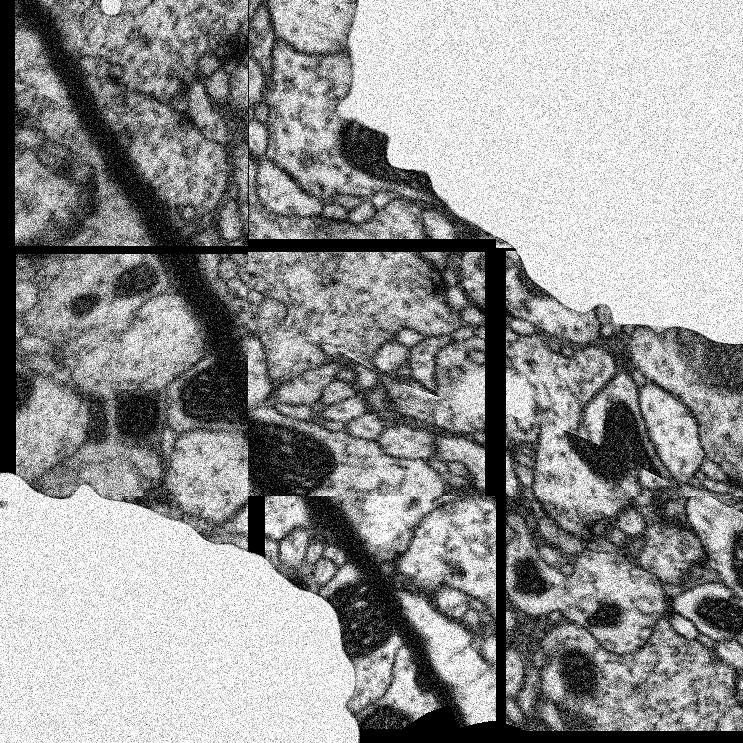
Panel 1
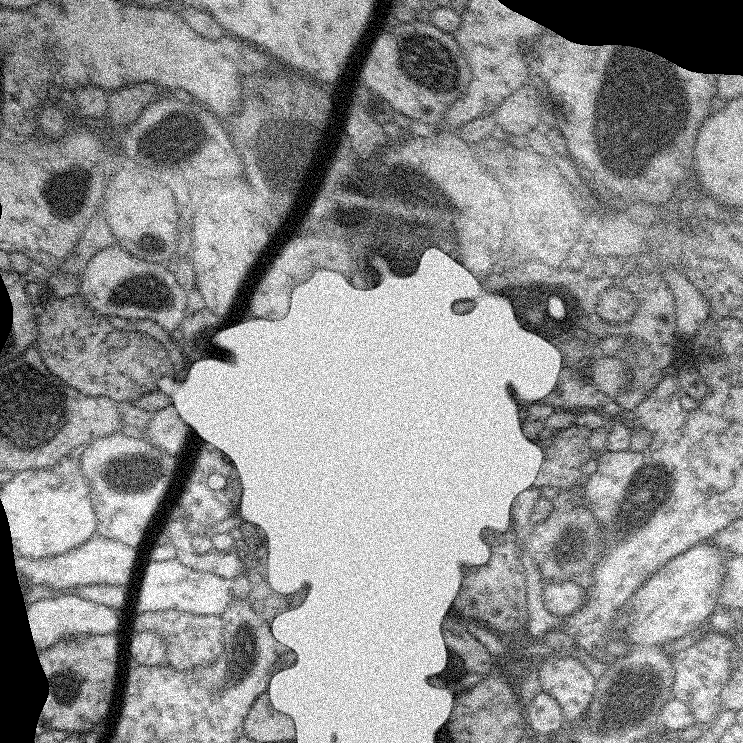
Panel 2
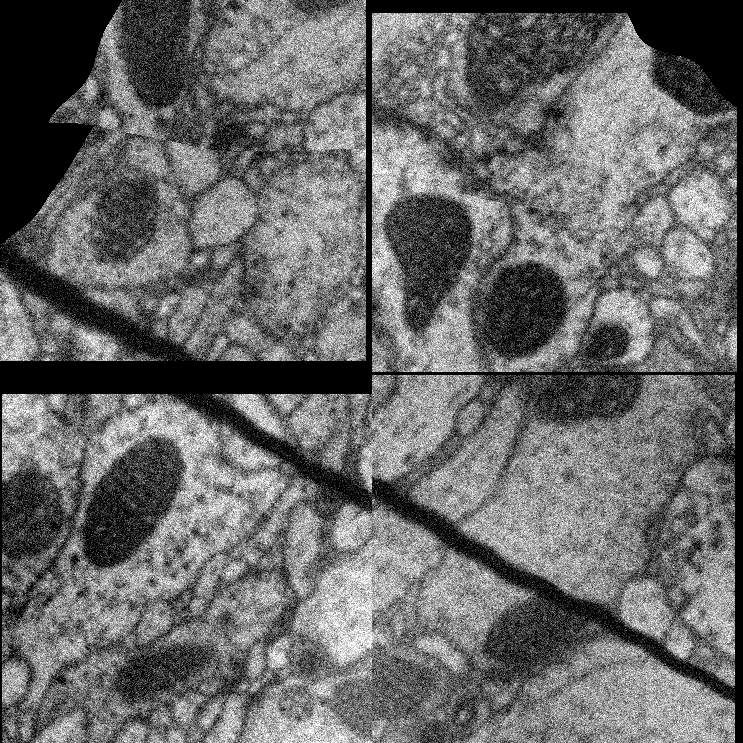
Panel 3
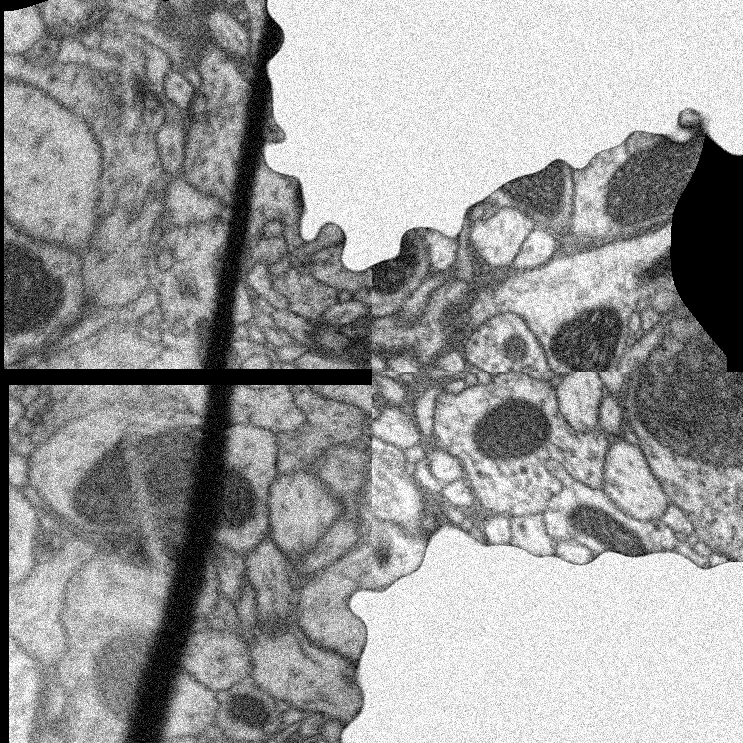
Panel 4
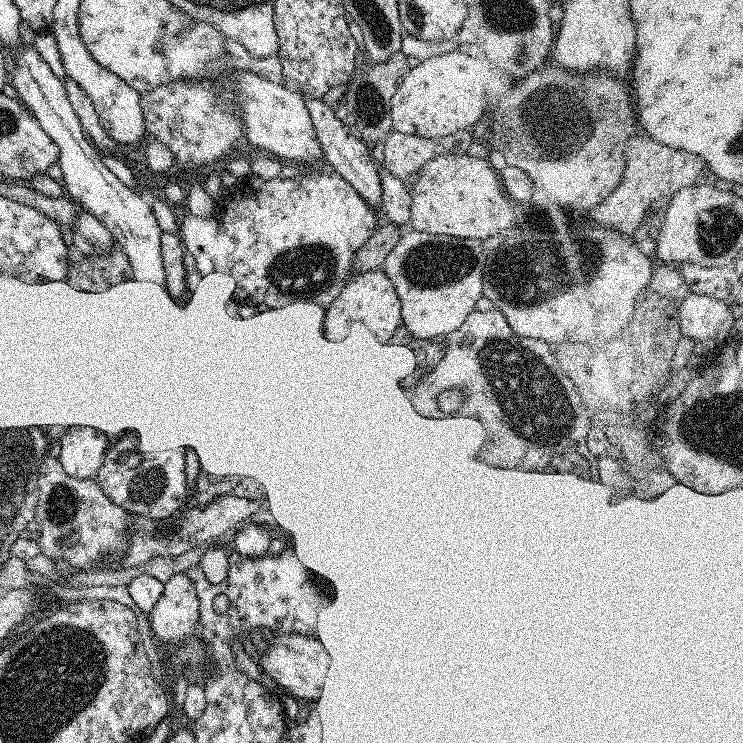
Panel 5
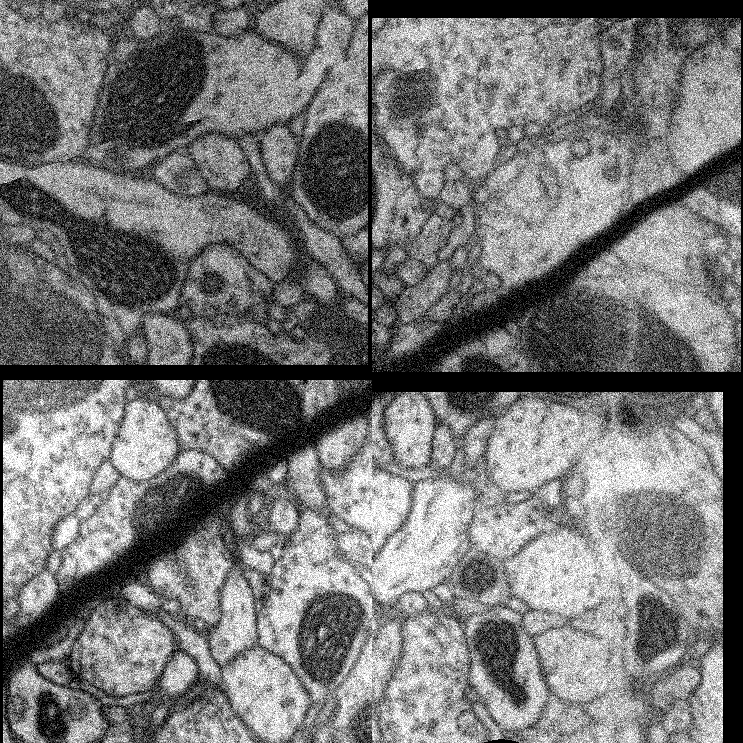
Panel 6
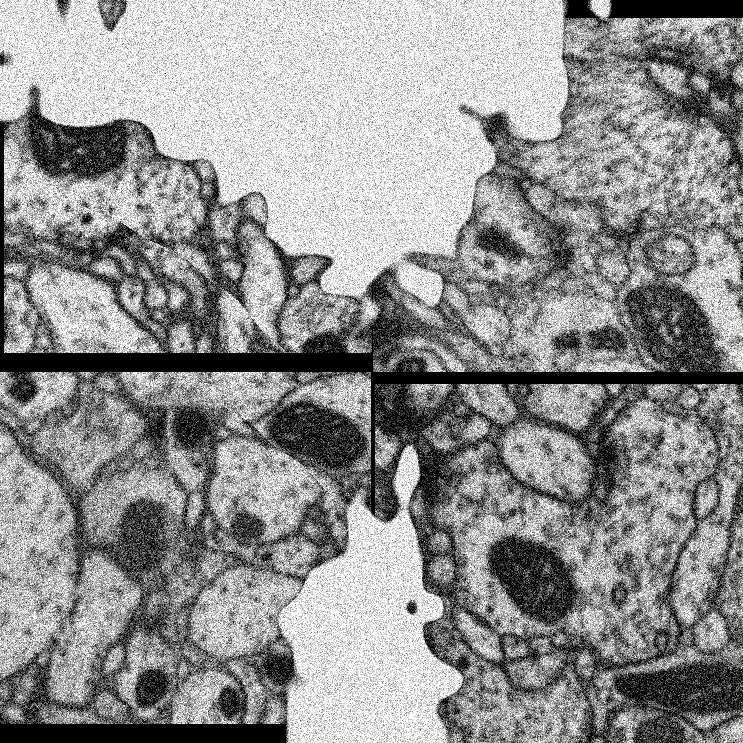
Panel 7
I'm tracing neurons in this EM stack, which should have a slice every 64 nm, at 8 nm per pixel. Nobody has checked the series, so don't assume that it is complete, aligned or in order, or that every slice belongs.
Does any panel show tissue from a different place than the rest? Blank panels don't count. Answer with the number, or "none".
3

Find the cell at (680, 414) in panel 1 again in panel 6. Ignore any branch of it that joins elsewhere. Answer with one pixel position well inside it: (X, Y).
(146, 442)

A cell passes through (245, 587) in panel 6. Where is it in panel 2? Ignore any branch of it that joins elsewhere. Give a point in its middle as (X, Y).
(101, 560)

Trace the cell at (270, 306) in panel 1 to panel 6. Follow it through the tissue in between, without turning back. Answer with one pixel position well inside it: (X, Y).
(566, 206)

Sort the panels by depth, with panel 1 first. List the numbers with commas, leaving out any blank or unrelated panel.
1, 7, 5, 2, 4, 6

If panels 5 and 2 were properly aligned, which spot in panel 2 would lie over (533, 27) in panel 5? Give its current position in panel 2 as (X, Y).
(188, 125)

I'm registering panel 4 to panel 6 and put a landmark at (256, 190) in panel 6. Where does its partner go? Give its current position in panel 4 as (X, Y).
(469, 269)

